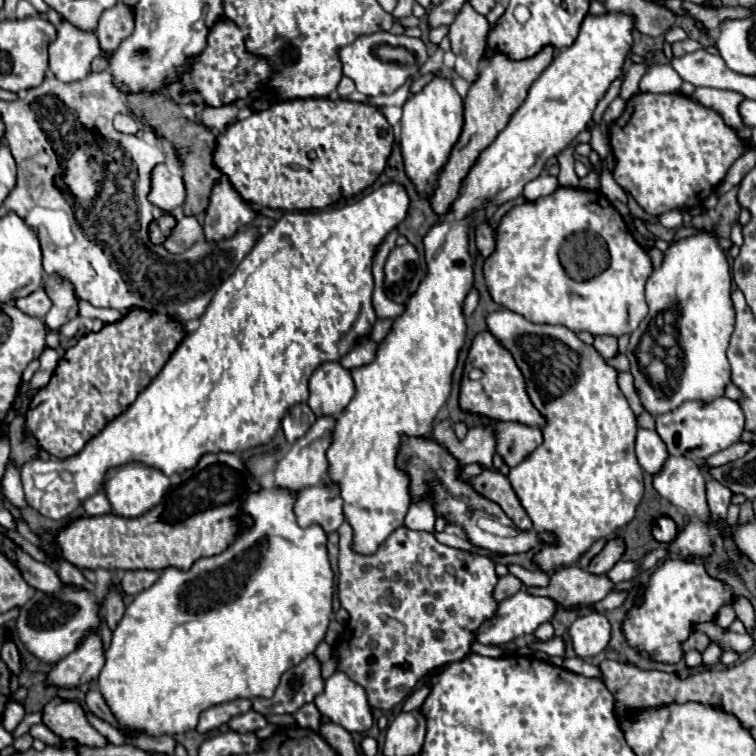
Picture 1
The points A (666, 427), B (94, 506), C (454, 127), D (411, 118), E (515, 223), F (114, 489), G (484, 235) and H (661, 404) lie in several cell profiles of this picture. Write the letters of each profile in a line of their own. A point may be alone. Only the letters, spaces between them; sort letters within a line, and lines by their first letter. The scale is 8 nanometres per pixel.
A
B
C D
E
F
G
H

